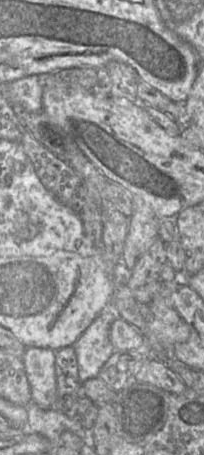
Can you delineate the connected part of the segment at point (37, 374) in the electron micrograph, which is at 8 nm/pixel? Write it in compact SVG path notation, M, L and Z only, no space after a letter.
M27 347L23 362L31 391L30 404L44 410L56 407L55 351L49 348Z

